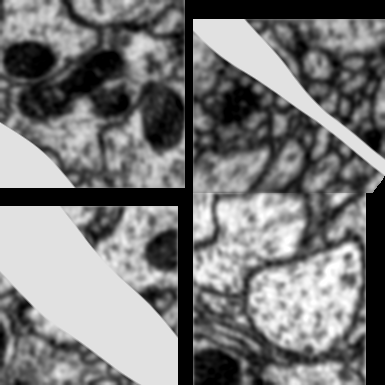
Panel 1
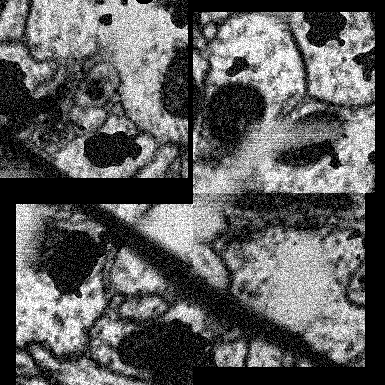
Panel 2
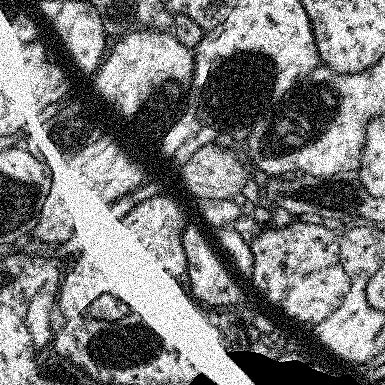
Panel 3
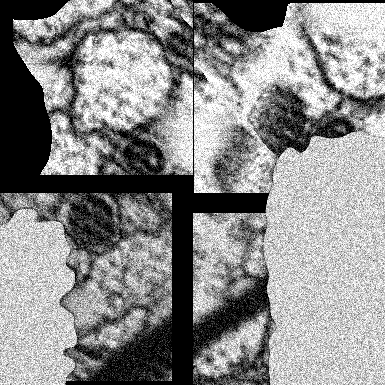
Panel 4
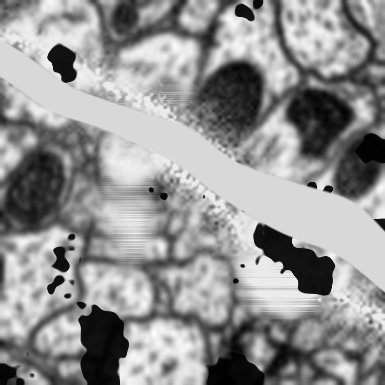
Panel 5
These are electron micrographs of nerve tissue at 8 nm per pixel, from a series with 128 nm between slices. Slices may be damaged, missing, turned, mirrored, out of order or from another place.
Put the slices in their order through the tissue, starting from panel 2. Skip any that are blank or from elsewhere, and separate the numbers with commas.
2, 3, 4, 5, 1

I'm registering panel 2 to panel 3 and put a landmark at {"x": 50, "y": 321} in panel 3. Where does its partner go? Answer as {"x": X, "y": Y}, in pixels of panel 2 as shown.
{"x": 95, "y": 291}

